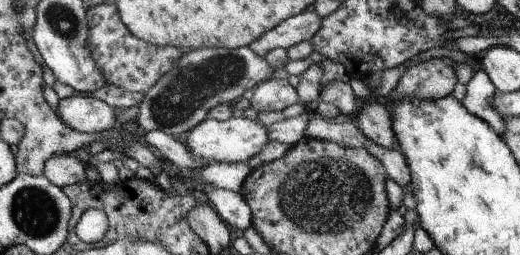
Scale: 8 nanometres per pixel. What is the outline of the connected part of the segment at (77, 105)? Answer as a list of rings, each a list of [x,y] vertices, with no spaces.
[[[70,96],[60,100],[58,117],[66,126],[84,133],[113,133],[117,109],[92,96]]]

